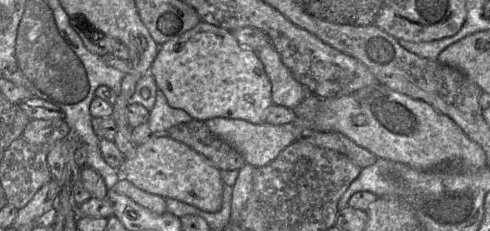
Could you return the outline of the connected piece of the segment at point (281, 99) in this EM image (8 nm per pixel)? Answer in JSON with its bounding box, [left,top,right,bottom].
[256,43,313,109]

